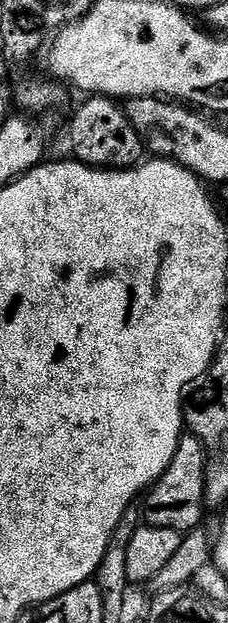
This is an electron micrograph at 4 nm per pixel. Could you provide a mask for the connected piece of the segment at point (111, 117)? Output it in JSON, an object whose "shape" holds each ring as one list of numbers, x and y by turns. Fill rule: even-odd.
{"shape":[[91,96,71,118,71,150,74,161,105,170,125,170,144,157,143,141,127,119,124,107,110,98]]}

